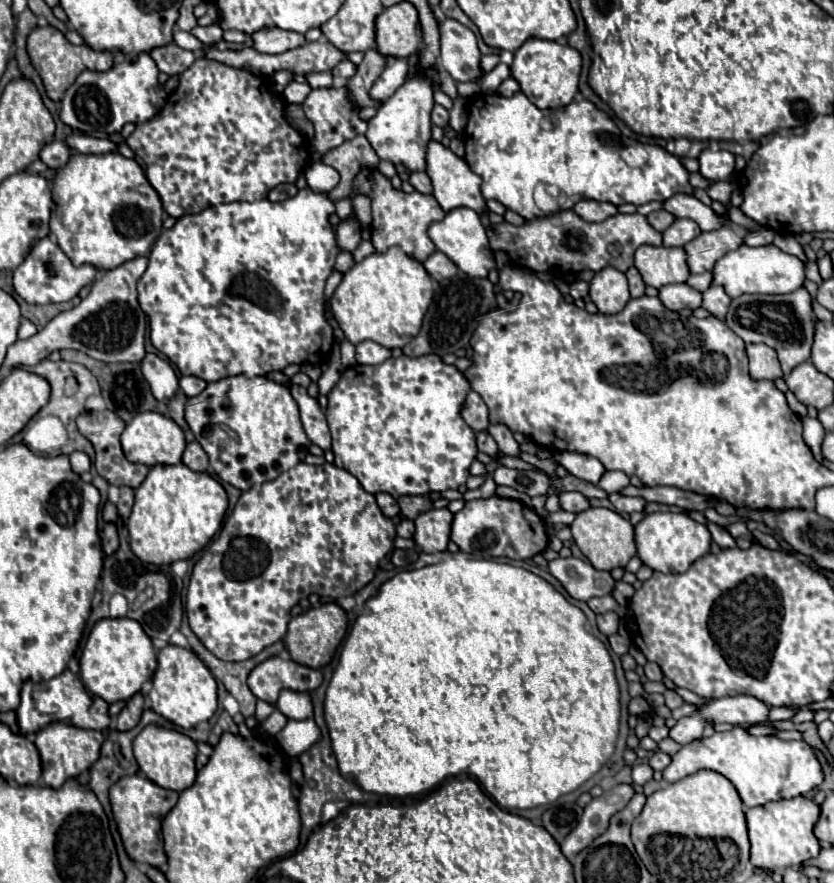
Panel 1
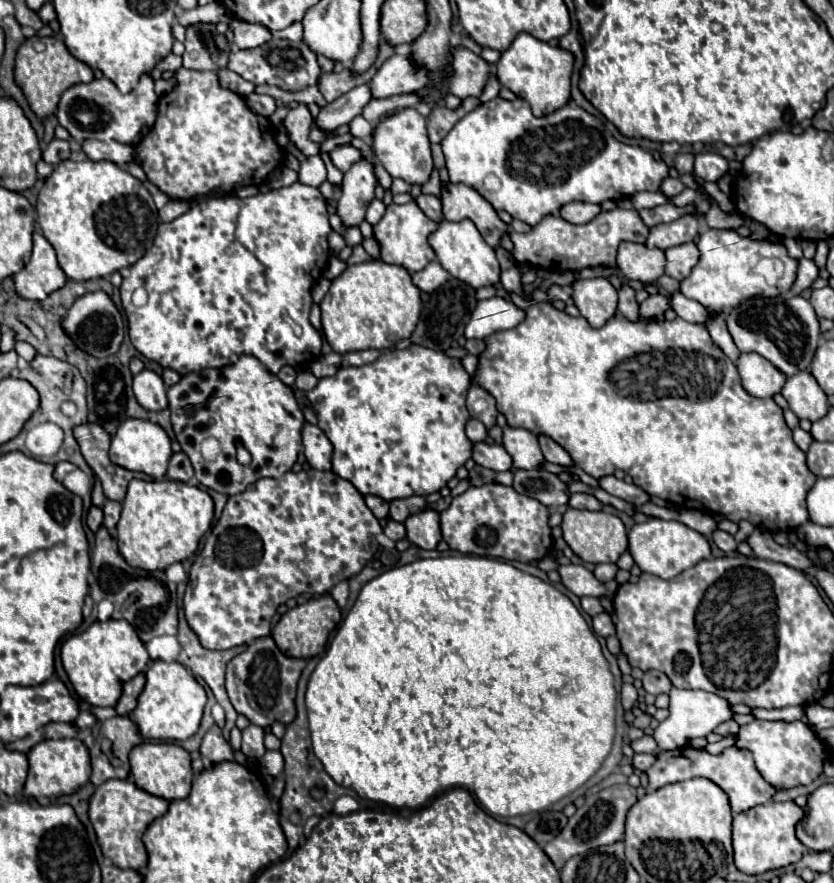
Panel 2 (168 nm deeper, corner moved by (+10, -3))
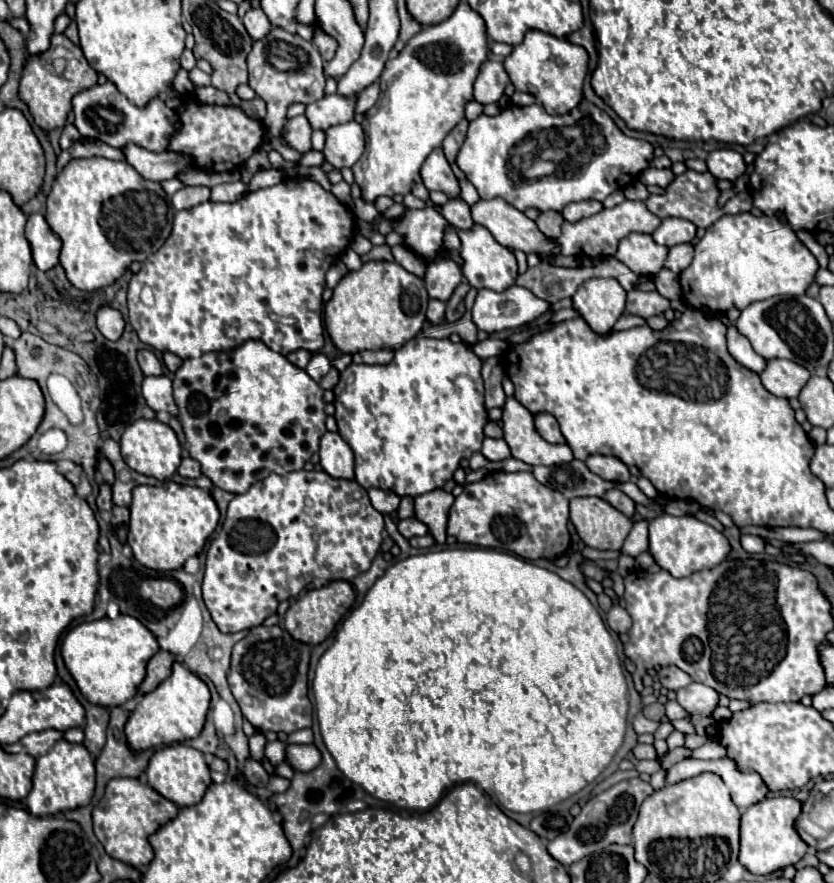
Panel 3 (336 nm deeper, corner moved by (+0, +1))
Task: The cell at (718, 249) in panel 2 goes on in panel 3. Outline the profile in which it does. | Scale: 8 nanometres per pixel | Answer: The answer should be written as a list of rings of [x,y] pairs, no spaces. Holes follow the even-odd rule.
[[[742,212],[736,216],[722,216],[706,230],[704,238],[696,244],[696,254],[690,268],[686,268],[686,272],[680,274],[680,284],[684,298],[692,308],[718,314],[730,308],[744,310],[748,304],[756,300],[766,300],[778,294],[800,296],[814,282],[816,270],[818,262],[812,256],[812,252],[796,238],[796,234],[786,224],[782,224],[778,216],[756,218],[750,212]]]

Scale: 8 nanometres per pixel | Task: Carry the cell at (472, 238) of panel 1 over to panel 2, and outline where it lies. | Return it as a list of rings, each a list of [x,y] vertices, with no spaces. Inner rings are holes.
[[[470,220],[462,222],[440,222],[438,230],[430,236],[430,246],[434,248],[438,262],[444,266],[448,274],[452,274],[458,280],[464,280],[472,288],[482,288],[482,286],[494,286],[500,282],[500,264],[496,260],[494,248],[490,248],[484,238],[480,236],[478,228]]]

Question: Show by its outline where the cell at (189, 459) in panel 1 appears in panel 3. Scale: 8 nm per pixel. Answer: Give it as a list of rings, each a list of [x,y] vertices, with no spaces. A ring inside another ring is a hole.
[[[182,458],[180,468],[178,468],[178,474],[184,476],[184,478],[198,478],[198,476],[202,476],[200,464],[194,458]]]

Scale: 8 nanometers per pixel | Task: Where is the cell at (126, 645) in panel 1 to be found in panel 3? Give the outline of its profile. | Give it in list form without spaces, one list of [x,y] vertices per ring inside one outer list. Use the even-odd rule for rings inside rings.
[[[120,614],[116,620],[100,618],[72,628],[62,642],[62,658],[82,696],[98,706],[114,708],[136,696],[148,660],[160,650],[154,634],[134,616]]]

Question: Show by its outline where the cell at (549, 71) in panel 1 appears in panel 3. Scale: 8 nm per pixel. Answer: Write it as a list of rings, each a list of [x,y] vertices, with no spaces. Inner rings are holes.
[[[530,30],[526,32],[522,44],[514,46],[512,54],[504,58],[504,68],[516,90],[534,94],[550,114],[566,114],[582,100],[582,82],[588,72],[588,54],[582,46],[576,46],[568,40]]]

